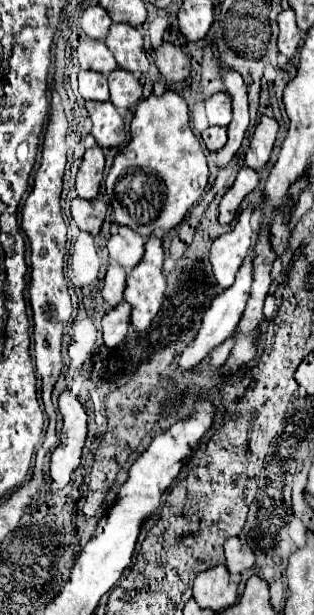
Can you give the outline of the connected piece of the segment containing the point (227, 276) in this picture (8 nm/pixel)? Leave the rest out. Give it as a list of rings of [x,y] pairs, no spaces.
[[[247,206],[235,228],[227,234],[221,234],[213,246],[211,246],[211,264],[213,264],[213,278],[215,278],[215,286],[217,290],[229,288],[235,280],[235,272],[239,270],[243,258],[247,256],[249,248],[253,246],[253,230],[251,230],[251,214],[253,208]]]

